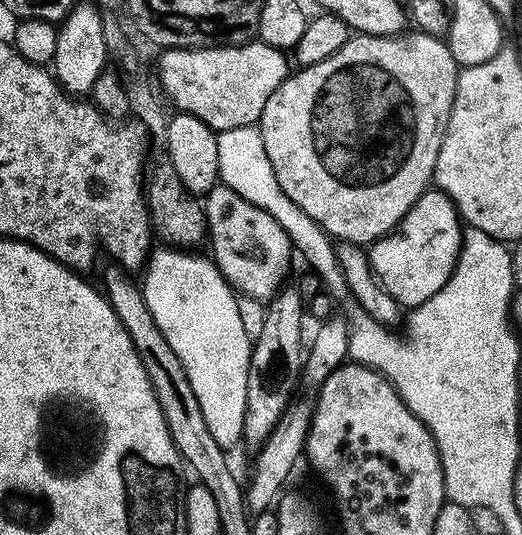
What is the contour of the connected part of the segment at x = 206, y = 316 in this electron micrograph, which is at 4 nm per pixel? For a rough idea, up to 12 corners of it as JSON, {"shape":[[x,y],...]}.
{"shape":[[149,256],[142,292],[223,450],[241,442],[248,337],[207,256]]}

